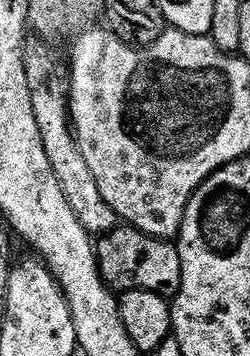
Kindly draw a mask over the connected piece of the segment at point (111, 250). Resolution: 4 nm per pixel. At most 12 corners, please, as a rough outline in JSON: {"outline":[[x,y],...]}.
{"outline":[[130,225],[100,234],[95,259],[116,292],[170,297],[181,261],[174,242]]}

